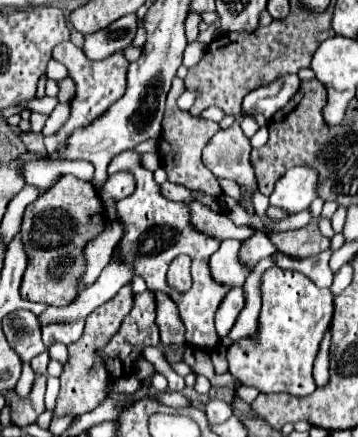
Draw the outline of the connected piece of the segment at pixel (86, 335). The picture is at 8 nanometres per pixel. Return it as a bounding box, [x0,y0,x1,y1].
[54,286,132,416]

